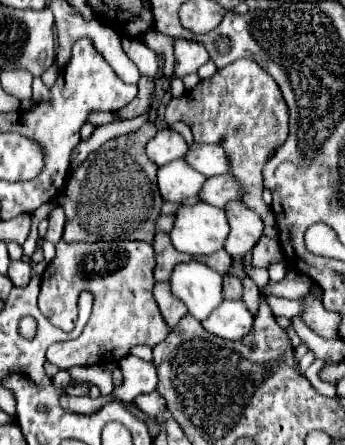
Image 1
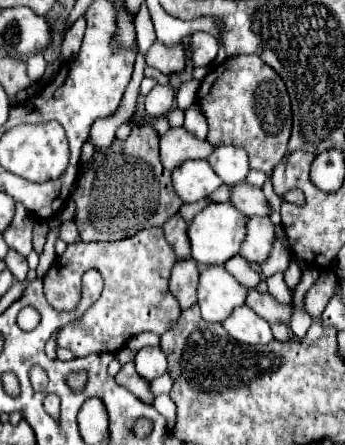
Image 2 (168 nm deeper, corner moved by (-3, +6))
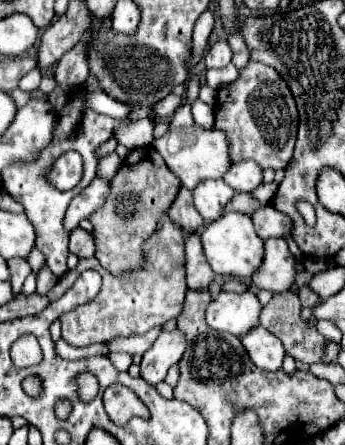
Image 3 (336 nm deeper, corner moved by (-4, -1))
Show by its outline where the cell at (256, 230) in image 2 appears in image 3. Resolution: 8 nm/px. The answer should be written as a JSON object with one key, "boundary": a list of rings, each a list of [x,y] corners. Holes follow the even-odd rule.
{"boundary":[[[270,238],[264,242],[266,256],[260,264],[256,276],[252,278],[252,284],[260,290],[268,290],[272,294],[280,294],[290,290],[290,286],[296,280],[296,260],[288,250],[286,240],[282,238]]]}

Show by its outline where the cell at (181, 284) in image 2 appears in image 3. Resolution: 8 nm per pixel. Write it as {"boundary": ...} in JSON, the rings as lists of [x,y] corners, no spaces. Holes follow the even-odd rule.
{"boundary":[[[198,232],[186,236],[186,280],[190,288],[206,288],[214,280],[214,272],[204,260]]]}

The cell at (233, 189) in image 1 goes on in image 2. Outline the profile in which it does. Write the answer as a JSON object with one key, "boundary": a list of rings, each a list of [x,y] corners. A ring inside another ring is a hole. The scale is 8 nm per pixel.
{"boundary":[[[247,179],[231,185],[229,201],[247,217],[269,215],[269,205],[265,201],[263,191],[259,187],[255,187],[255,185],[251,185]]]}

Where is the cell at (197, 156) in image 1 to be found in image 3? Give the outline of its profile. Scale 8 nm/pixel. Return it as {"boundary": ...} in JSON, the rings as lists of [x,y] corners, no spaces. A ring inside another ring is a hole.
{"boundary":[[[252,160],[232,164],[232,168],[224,176],[224,182],[228,186],[232,186],[236,192],[252,192],[254,188],[258,188],[264,182],[262,168],[256,166]]]}

